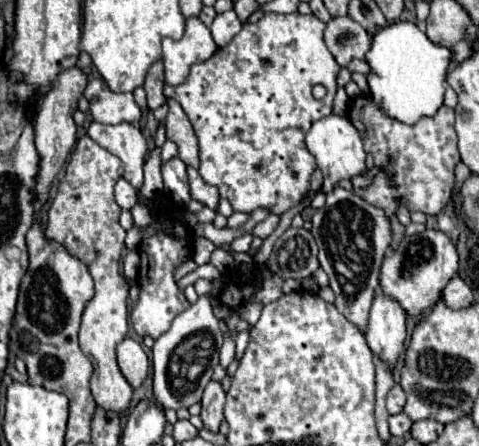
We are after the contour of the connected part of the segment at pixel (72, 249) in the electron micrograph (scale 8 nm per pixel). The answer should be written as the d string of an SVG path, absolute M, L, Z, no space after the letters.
M82 136L70 156L64 178L58 184L58 194L48 210L48 224L44 230L46 240L62 244L70 256L86 262L96 292L86 304L80 326L80 348L94 366L90 380L92 396L98 406L124 414L132 398L132 386L122 378L116 364L116 346L128 332L128 288L134 280L128 280L120 272L120 258L124 250L126 230L118 218L122 208L114 202L114 184L122 176L122 162L98 146L90 136Z

